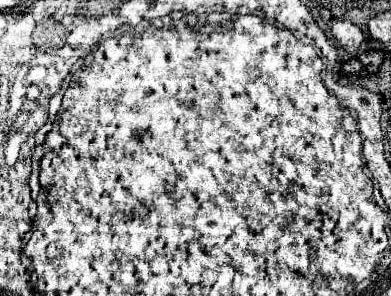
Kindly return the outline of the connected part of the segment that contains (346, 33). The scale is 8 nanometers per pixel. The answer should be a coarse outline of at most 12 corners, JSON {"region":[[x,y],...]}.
{"region":[[337,21],[331,31],[347,51],[363,41],[361,29],[351,21]]}

